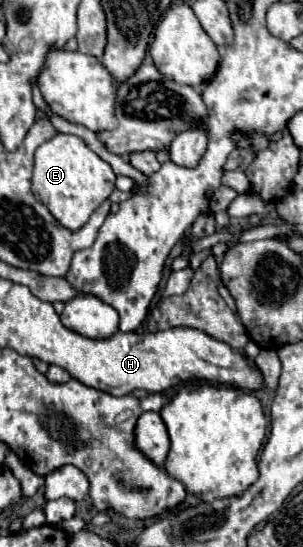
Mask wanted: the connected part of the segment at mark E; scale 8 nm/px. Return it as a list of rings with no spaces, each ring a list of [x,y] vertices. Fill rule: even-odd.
[[[57,134],[49,142],[41,144],[35,152],[31,188],[61,226],[79,230],[101,206],[101,202],[109,198],[111,190],[115,188],[115,172],[81,138]]]

